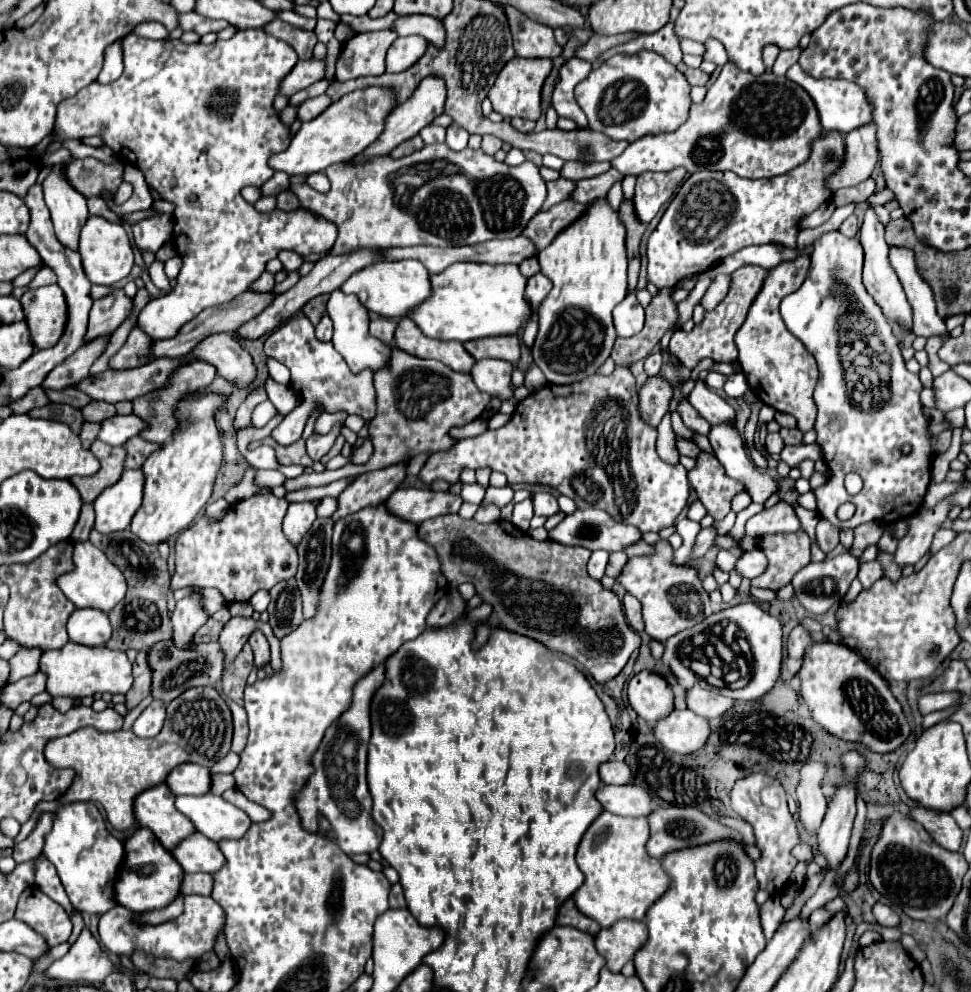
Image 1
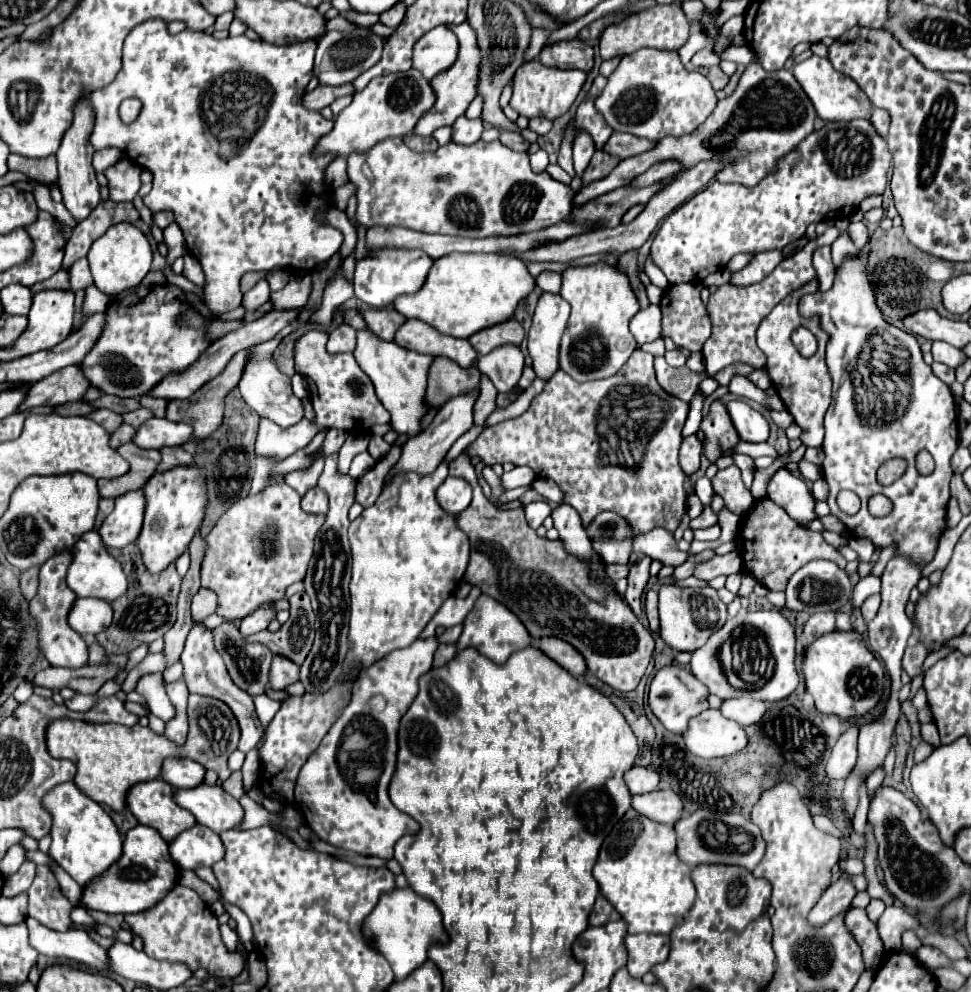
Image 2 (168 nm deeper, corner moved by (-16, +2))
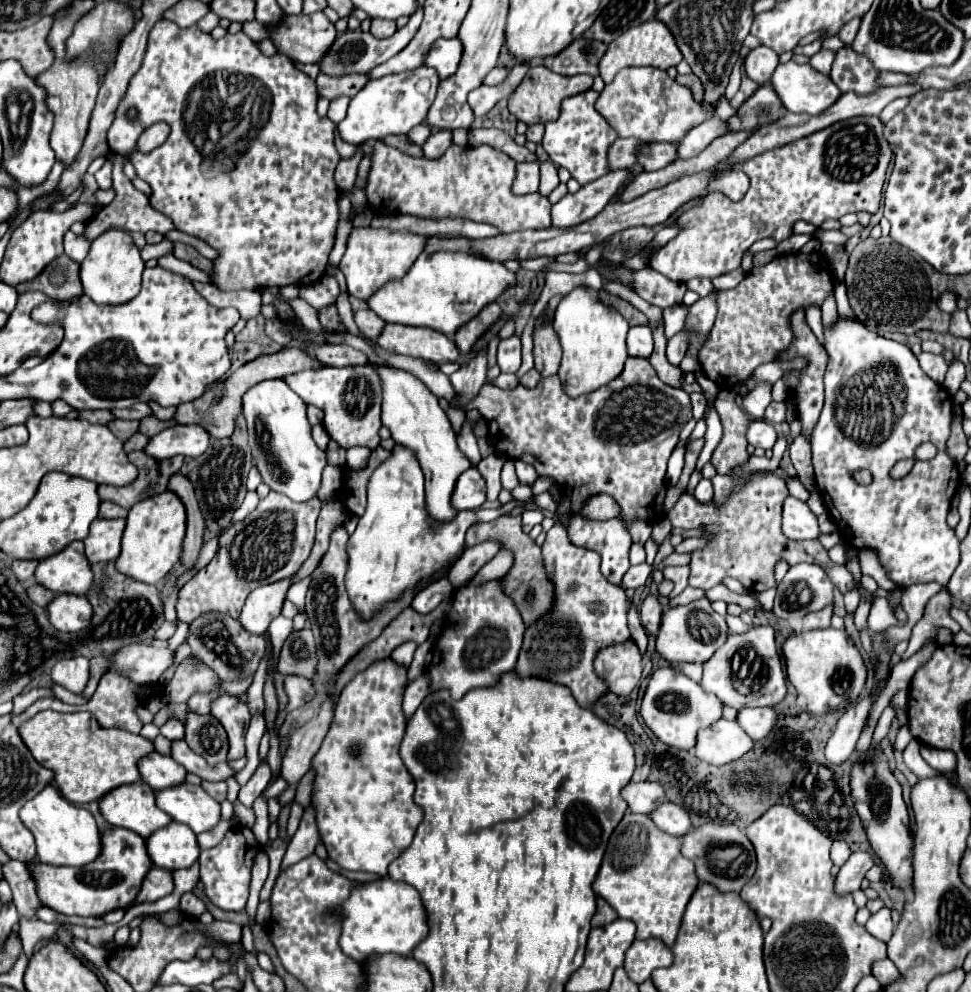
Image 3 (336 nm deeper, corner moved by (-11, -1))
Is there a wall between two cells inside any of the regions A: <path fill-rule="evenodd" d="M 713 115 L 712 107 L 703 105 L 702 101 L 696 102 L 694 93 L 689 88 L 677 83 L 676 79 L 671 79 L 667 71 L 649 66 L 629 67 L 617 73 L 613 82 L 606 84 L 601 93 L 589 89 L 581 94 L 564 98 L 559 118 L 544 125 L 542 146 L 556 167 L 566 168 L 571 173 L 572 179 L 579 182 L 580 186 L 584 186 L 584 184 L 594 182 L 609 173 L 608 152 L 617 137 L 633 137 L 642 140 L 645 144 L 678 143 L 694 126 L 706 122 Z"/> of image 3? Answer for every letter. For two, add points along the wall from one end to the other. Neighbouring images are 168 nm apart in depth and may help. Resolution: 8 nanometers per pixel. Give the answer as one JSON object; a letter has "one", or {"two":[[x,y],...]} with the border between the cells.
{"A":{"two":[[600,93],[594,103],[594,107],[618,136]]}}

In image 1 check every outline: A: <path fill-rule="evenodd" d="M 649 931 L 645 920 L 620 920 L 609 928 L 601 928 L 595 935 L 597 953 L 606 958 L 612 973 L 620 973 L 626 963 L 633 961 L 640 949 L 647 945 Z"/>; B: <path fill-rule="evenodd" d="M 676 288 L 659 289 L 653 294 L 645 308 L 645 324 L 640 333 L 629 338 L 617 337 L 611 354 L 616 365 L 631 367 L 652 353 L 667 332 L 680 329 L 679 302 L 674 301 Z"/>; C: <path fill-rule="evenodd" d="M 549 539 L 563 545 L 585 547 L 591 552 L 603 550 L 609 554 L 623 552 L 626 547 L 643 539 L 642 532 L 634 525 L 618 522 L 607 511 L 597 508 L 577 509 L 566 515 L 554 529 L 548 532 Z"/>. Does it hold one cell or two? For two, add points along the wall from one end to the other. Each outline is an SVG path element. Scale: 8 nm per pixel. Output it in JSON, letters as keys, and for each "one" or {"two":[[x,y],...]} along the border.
{"A":"one","B":"one","C":"one"}

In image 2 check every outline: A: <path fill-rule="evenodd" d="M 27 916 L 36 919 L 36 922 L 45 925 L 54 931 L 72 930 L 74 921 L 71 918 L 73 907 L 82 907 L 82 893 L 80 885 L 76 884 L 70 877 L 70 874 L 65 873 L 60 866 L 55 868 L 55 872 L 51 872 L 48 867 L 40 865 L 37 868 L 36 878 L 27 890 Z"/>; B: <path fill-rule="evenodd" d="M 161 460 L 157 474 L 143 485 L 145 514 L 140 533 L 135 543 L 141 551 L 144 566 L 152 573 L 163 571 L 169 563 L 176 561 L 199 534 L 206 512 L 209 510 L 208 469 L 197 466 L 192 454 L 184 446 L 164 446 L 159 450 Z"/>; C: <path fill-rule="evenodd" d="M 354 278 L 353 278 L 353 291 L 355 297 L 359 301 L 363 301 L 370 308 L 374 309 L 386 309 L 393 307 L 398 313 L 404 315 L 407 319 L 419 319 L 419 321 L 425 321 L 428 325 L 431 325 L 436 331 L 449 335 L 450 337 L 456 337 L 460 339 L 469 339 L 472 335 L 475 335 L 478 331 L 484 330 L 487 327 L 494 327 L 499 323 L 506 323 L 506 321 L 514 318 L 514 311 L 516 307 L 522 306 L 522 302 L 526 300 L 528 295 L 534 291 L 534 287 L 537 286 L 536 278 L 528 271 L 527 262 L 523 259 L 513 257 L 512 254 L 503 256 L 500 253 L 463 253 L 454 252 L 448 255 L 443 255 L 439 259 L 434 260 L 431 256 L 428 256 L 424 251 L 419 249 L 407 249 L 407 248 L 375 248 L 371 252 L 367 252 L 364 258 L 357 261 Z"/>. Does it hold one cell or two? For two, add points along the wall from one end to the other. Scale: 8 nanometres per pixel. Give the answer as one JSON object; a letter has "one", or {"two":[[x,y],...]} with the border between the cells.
{"A":{"two":[[54,873],[59,889],[73,906]]},"B":{"two":[[195,465],[177,465],[157,474]]},"C":{"two":[[434,260],[419,289],[412,294],[400,295],[392,303],[393,306]]}}

